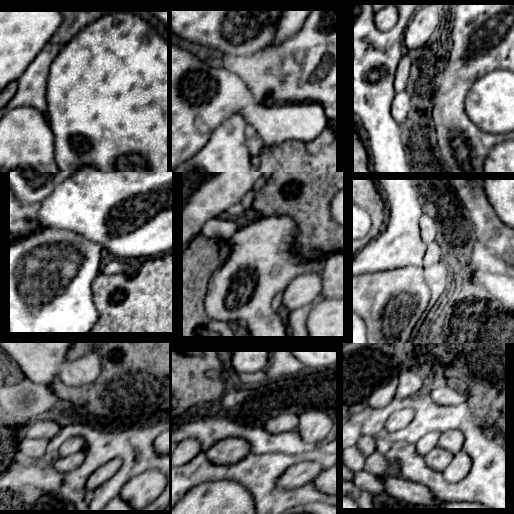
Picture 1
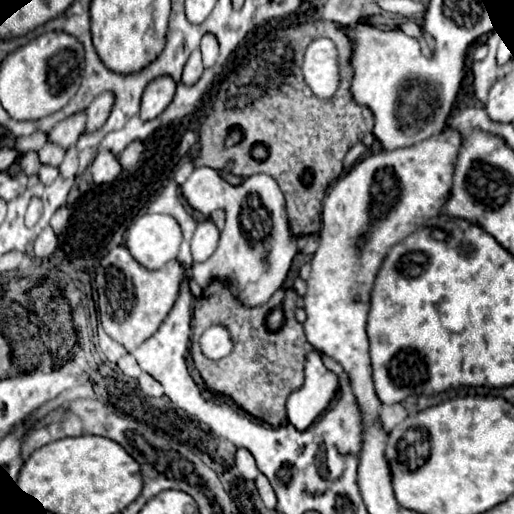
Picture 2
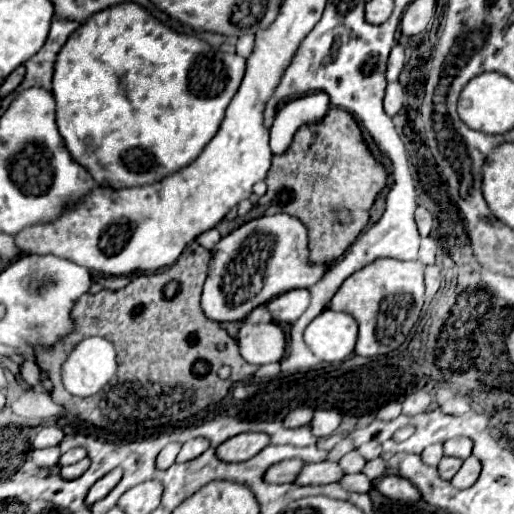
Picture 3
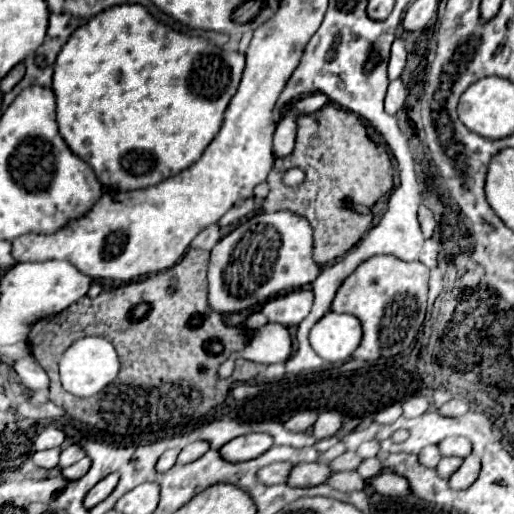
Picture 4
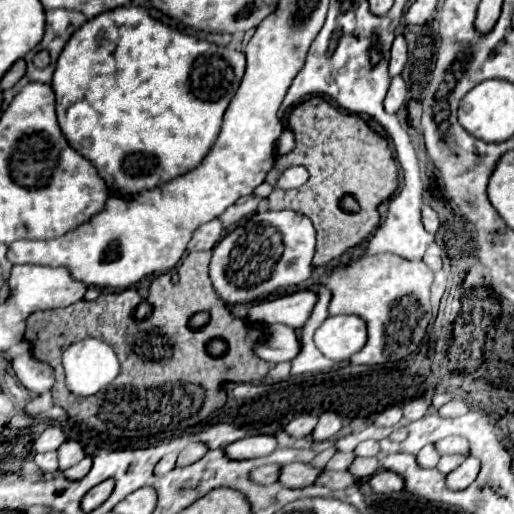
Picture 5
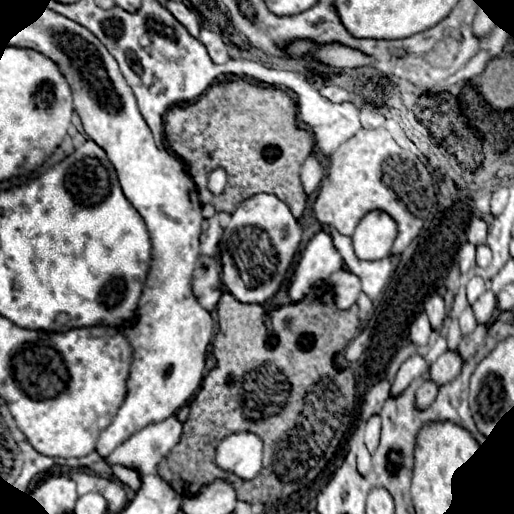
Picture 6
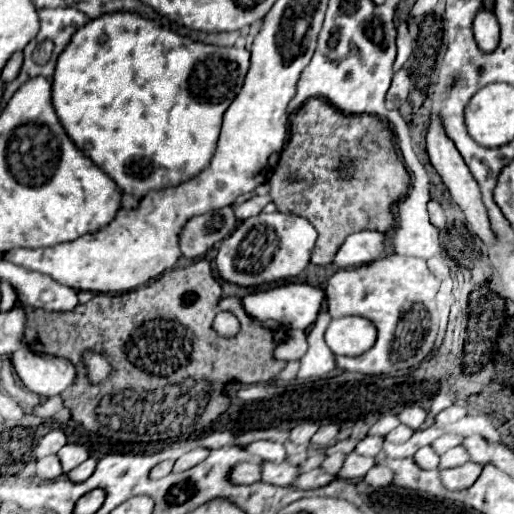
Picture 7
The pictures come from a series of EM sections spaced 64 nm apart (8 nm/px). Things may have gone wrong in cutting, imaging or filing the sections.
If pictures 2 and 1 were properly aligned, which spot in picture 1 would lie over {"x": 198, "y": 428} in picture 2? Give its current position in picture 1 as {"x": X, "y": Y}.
{"x": 419, "y": 161}

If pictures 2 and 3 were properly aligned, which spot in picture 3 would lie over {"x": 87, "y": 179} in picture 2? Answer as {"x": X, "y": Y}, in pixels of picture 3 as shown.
{"x": 344, "y": 422}

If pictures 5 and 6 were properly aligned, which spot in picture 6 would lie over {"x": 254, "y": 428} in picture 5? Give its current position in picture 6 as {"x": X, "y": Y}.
{"x": 389, "y": 365}

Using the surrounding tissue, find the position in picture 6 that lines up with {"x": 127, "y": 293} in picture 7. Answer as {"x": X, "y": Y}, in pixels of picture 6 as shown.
{"x": 205, "y": 381}

